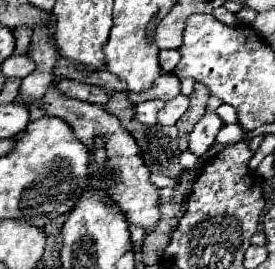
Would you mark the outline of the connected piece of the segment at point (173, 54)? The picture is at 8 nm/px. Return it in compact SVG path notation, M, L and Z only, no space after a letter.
M160 51L158 63L160 63L164 73L170 73L176 67L176 63L178 63L178 51Z

